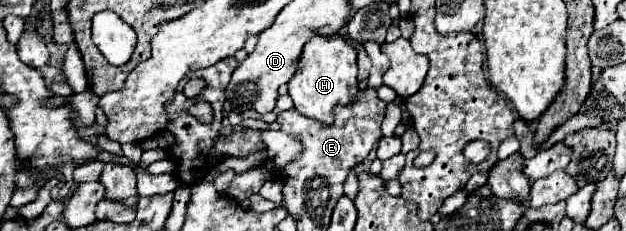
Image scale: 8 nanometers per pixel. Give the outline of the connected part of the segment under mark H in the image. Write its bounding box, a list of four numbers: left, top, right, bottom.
[289,36,359,126]

